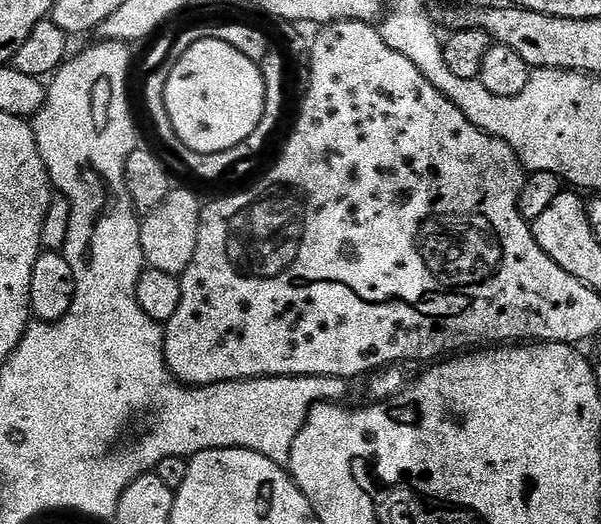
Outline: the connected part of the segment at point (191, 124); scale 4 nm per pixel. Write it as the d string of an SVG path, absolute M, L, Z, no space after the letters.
M205 40L189 46L189 50L181 55L167 79L164 98L174 139L189 150L217 154L233 150L233 146L245 142L245 138L257 130L265 110L265 82L259 64L250 61L241 51L229 46L228 42Z

